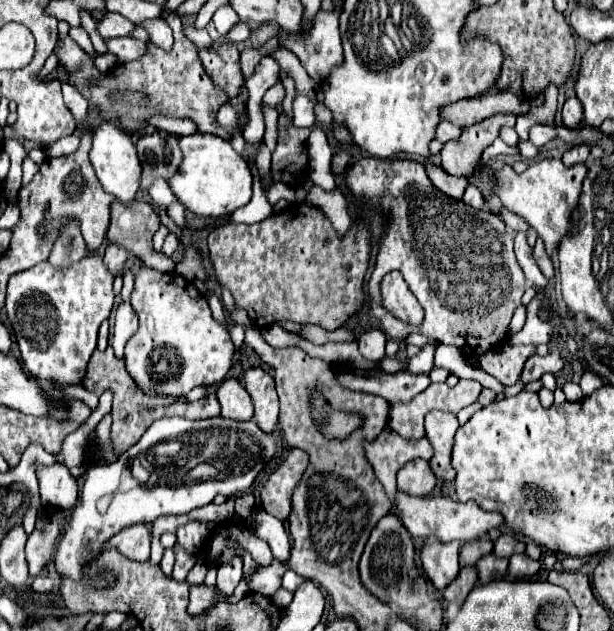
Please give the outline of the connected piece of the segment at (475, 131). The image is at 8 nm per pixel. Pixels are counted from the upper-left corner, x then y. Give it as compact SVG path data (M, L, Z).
M495 114L473 126L463 128L457 140L449 140L441 150L441 166L453 176L468 177L472 174L483 148L487 148L505 124L515 124L515 114Z

